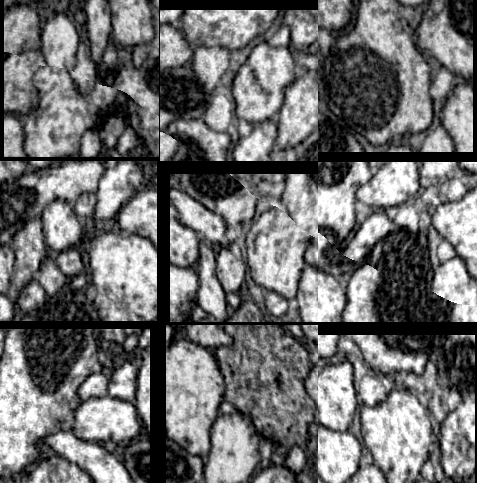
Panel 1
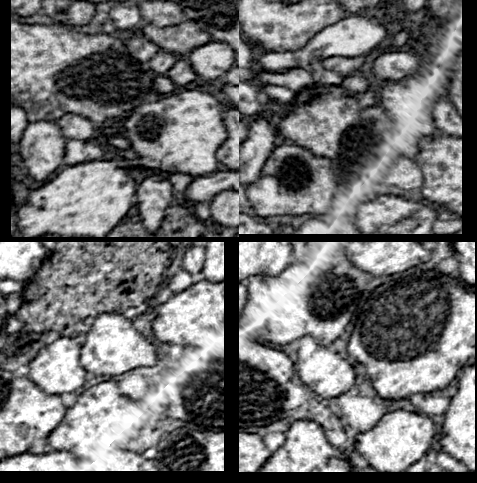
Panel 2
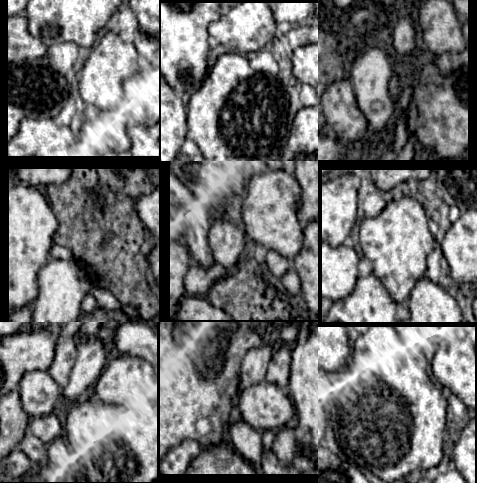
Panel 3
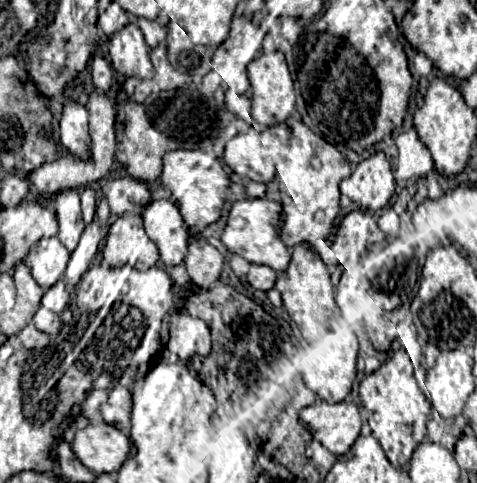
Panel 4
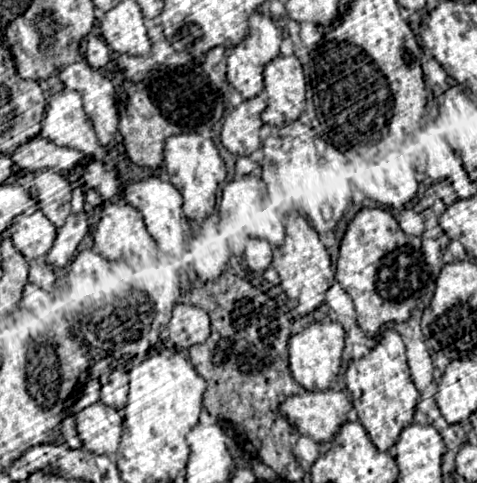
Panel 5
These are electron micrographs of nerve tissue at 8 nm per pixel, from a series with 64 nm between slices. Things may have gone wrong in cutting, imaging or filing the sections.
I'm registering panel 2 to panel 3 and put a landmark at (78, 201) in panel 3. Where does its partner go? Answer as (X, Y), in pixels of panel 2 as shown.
(102, 246)

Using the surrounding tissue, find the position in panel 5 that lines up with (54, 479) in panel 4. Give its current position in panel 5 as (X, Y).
(61, 457)

